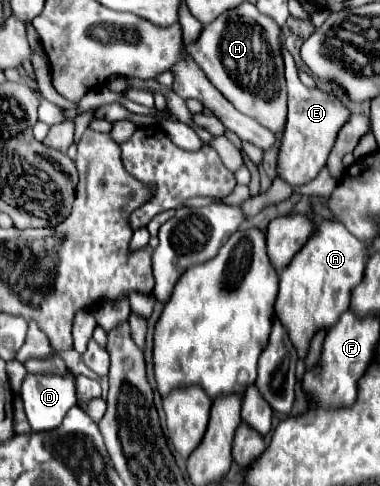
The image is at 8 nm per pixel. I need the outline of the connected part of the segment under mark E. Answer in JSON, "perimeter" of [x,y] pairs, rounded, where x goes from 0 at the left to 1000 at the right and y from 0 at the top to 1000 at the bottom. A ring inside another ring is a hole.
{"perimeter":[[[745,99],[745,119],[750,119],[750,160],[761,181],[761,247],[755,247],[755,263],[734,305],[729,350],[745,370],[766,379],[803,379],[829,370],[845,346],[861,337],[887,272],[918,247],[924,230],[913,218],[903,218],[903,210],[887,198],[861,193],[839,181],[797,177],[792,165],[782,160],[782,144],[771,140],[771,119],[750,99]]]}

